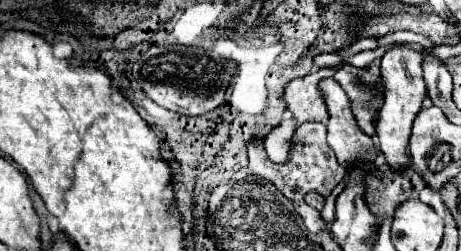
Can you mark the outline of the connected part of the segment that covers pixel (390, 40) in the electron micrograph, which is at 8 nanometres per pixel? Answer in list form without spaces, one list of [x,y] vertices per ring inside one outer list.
[[[399,31],[389,34],[389,36],[383,36],[383,38],[377,38],[377,46],[389,46],[389,44],[420,44],[426,48],[433,48],[435,44],[429,38],[422,34],[417,34],[411,31]]]

